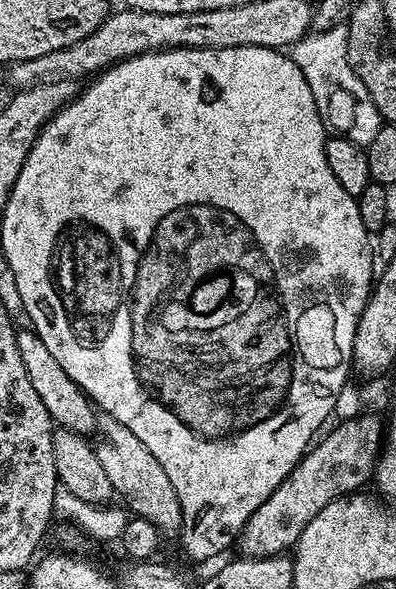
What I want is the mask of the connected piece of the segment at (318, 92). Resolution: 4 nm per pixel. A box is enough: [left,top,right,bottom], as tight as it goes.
[288,25,376,148]

